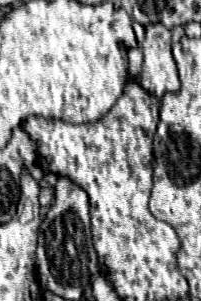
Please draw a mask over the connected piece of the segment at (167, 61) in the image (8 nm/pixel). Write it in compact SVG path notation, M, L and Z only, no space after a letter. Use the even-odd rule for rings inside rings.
M155 23L147 27L143 55L145 61L141 71L141 85L157 99L161 99L167 91L177 91L179 73L171 55L171 31L165 25Z

